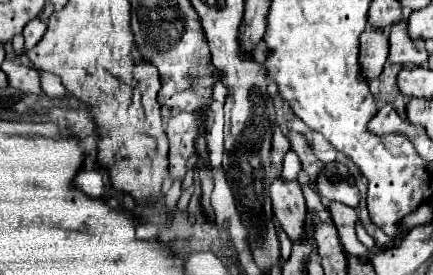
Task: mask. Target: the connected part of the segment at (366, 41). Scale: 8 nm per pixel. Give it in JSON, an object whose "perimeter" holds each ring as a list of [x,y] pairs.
{"perimeter":[[[366,29],[360,35],[360,67],[366,83],[380,77],[388,57],[388,37],[384,31]]]}

